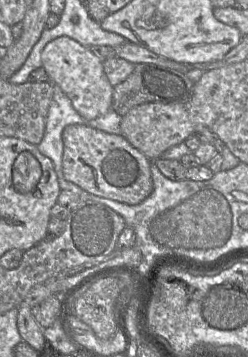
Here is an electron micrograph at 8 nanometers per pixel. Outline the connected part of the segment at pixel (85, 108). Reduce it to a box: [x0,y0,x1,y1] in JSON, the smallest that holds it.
[42,36,113,120]

